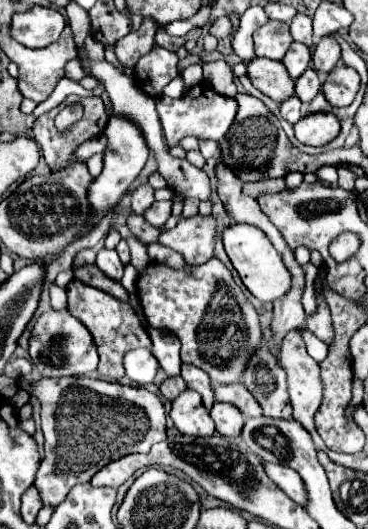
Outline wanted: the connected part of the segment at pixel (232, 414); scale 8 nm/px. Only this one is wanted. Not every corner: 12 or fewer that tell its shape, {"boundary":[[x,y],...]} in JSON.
{"boundary":[[216,401],[210,417],[224,437],[238,437],[244,415],[230,403]]}

